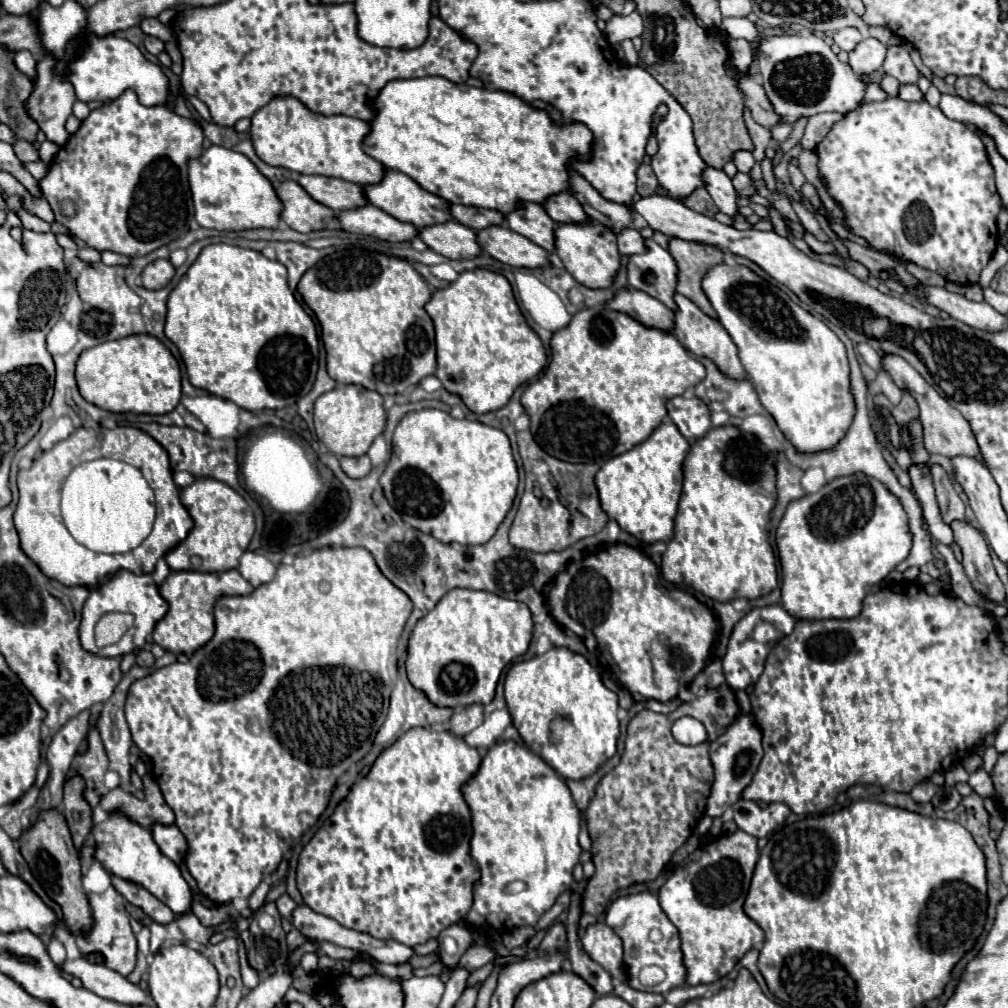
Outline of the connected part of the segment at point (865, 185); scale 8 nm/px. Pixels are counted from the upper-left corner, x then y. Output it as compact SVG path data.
M886 98L844 114L816 146L816 154L820 178L828 186L830 198L840 204L846 216L844 226L852 234L864 238L870 248L934 270L948 282L962 286L978 282L998 244L996 216L1002 200L994 186L994 172L984 144L970 126L950 120L926 100L906 102Z

